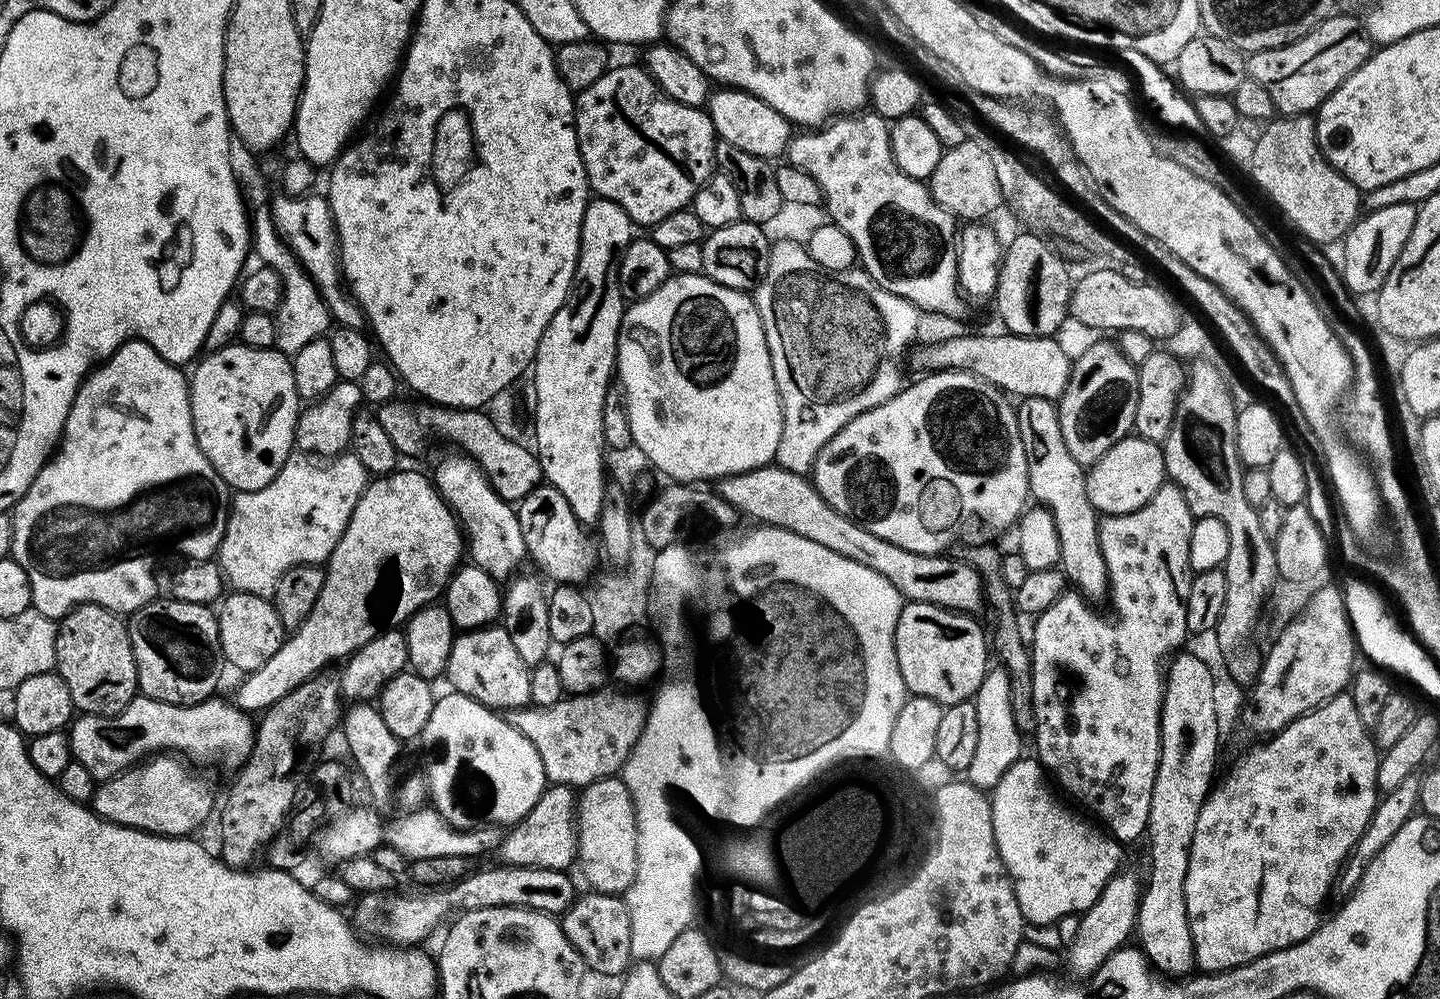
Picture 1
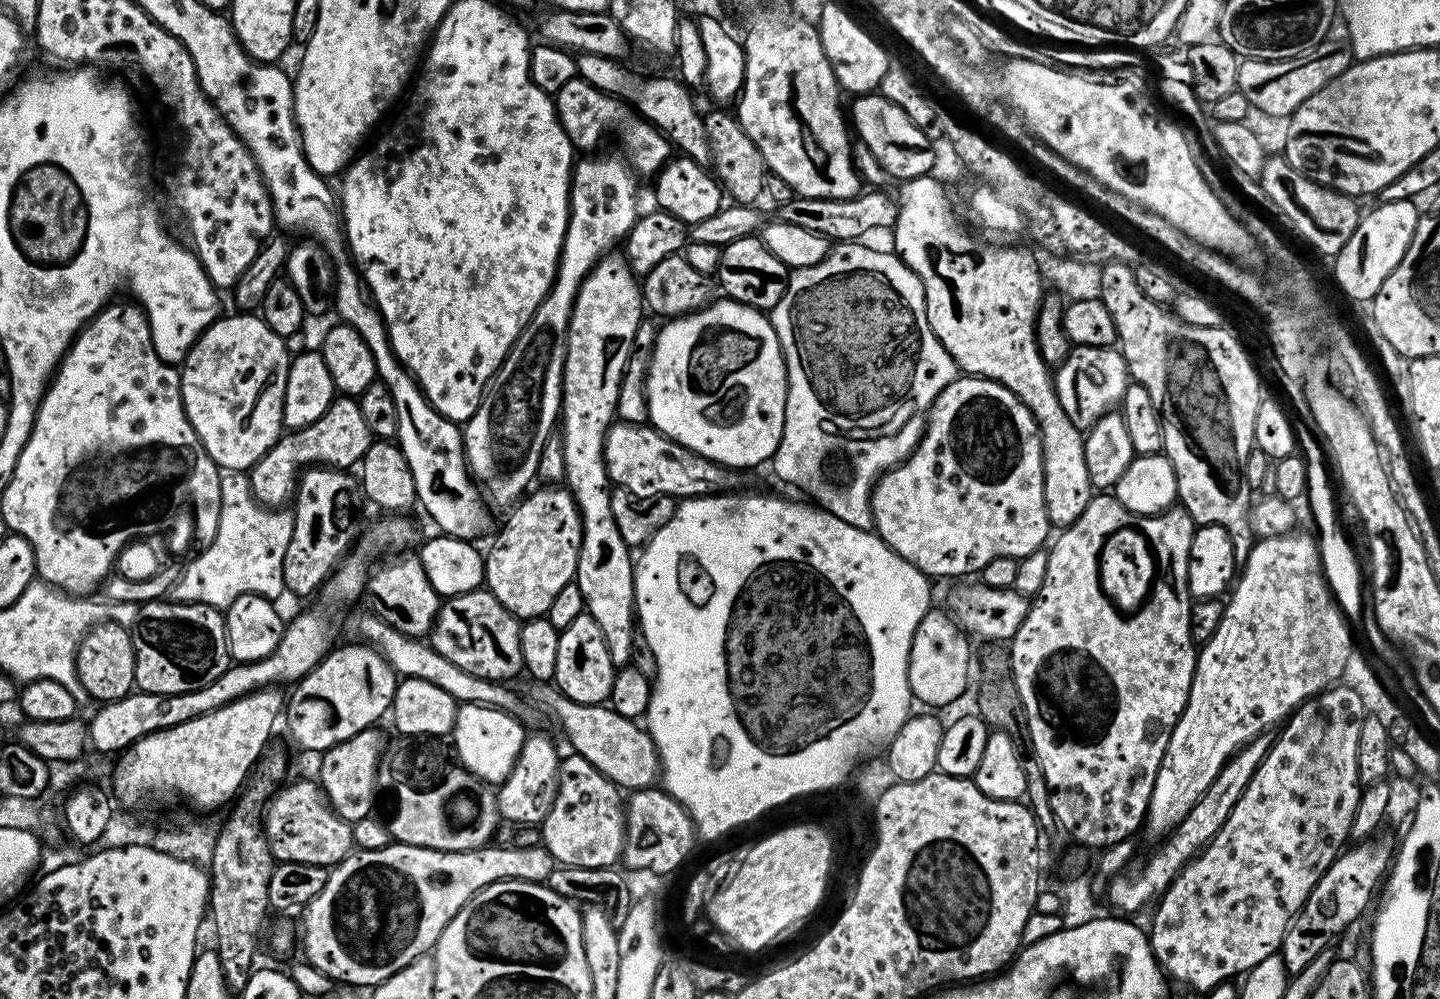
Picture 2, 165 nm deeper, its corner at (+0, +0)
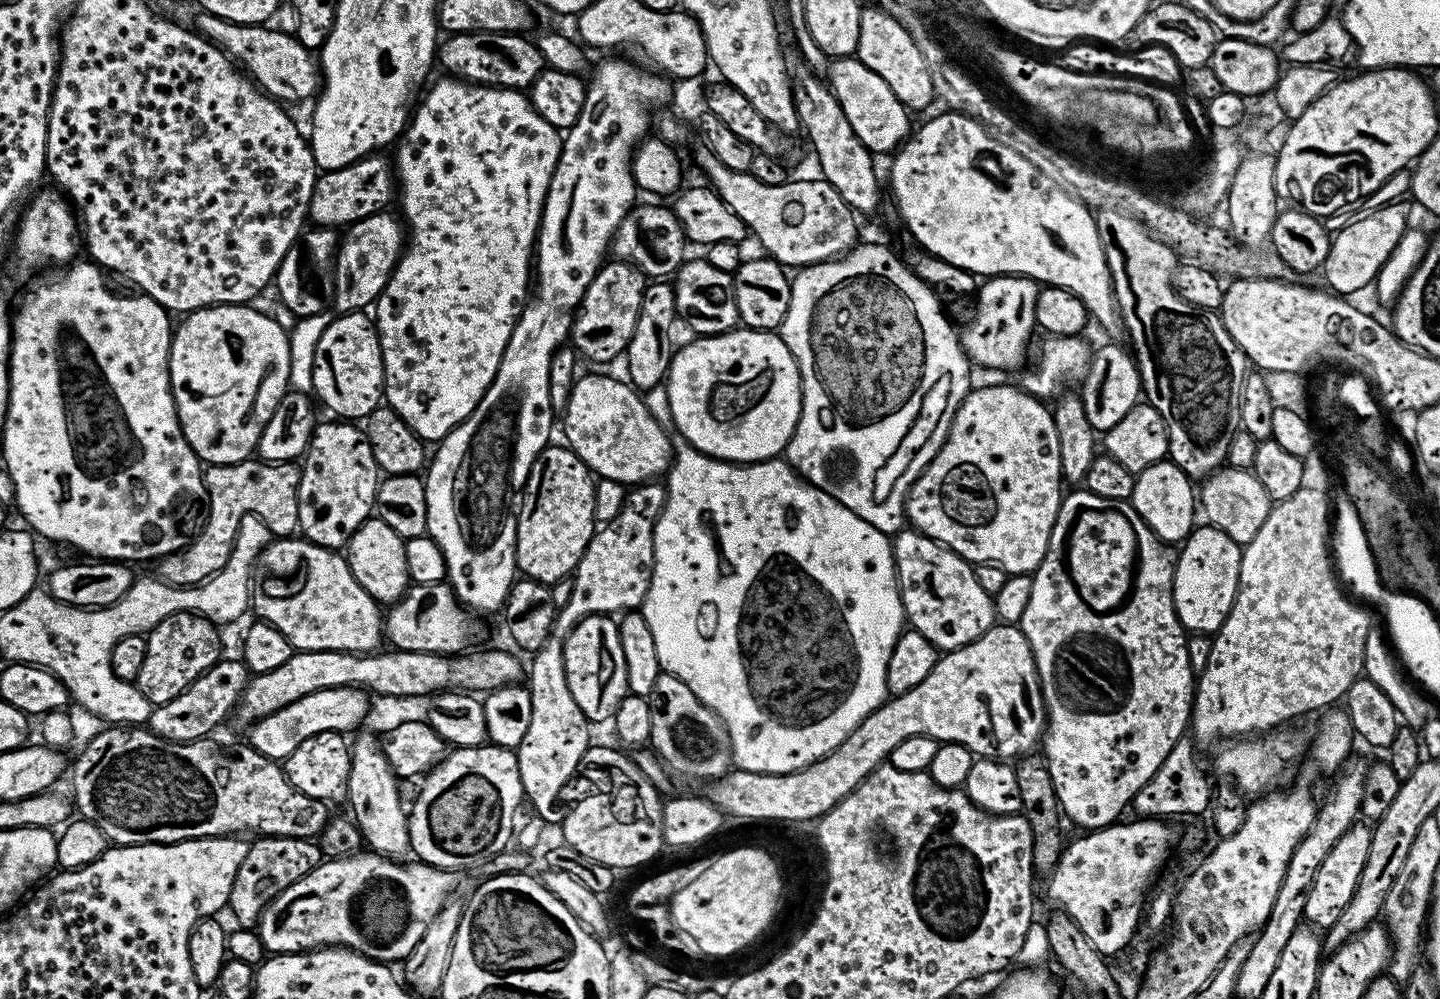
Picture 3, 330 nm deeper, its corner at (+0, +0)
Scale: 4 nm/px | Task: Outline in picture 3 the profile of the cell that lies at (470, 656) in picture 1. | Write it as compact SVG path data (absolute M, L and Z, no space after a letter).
M447 583L412 584L408 591L387 609L382 632L393 649L401 652L464 654L480 632L477 617L456 599Z

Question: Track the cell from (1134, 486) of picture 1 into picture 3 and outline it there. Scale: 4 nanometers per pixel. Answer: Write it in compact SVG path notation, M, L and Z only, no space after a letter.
M1168 458L1157 460L1141 472L1135 473L1130 503L1133 510L1150 526L1152 533L1165 542L1187 540L1194 527L1192 519L1198 516L1198 492L1194 487L1193 477L1186 475Z

